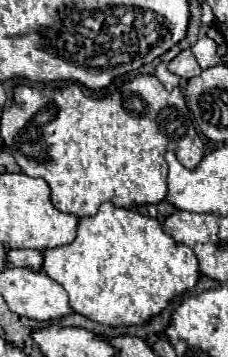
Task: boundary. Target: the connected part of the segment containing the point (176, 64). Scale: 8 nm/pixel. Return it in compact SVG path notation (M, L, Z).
M190 50L180 52L180 54L168 64L168 70L170 70L172 74L178 74L180 78L186 78L186 80L190 80L190 78L194 78L194 76L200 76L200 72L202 72L202 68L198 66L198 62L196 62L196 58L192 56Z

